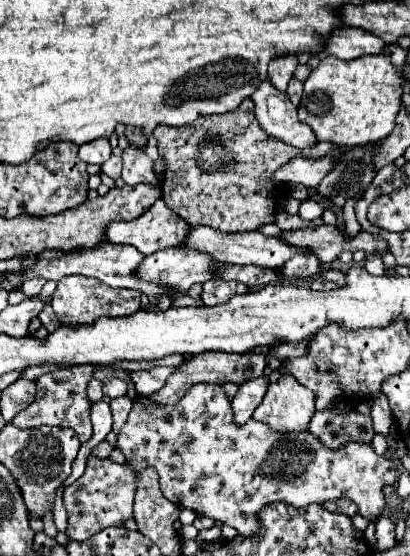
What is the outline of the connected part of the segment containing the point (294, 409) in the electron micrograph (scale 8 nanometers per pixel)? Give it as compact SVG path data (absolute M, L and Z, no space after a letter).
M279 375L279 379L269 385L263 397L263 403L253 413L253 419L267 423L273 429L285 433L285 431L305 431L313 413L315 413L315 395L307 387L303 387L299 381L295 381L295 377Z

